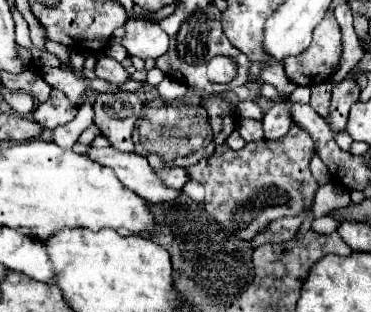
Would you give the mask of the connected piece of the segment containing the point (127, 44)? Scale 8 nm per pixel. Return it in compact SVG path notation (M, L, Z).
M129 19L125 23L123 47L129 55L137 55L141 59L157 59L169 49L169 37L159 27L159 23Z

